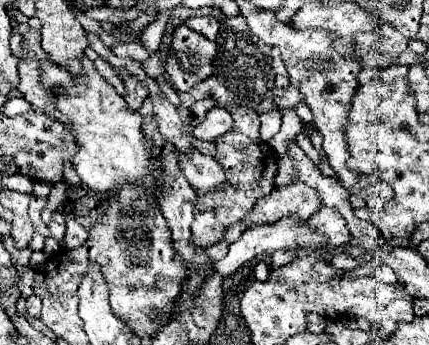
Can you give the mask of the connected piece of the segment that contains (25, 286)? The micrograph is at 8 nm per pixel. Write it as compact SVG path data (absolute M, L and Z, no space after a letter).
M18 268L18 274L20 274L20 292L24 298L32 296L32 276L34 272L30 268Z

